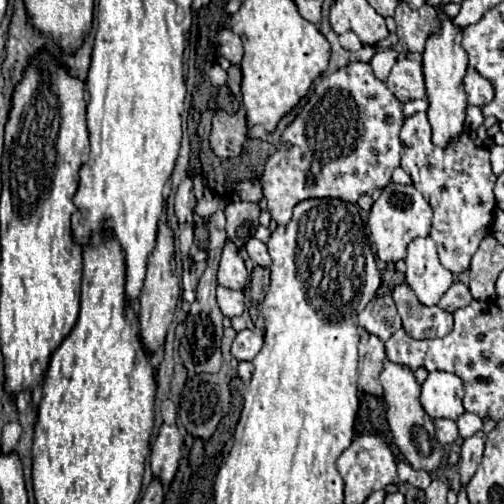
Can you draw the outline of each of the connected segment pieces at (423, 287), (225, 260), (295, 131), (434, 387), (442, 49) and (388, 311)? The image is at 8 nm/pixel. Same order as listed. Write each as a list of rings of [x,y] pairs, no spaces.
[[[415,238],[407,246],[407,284],[413,288],[421,304],[435,306],[441,296],[449,290],[453,276],[447,268],[441,266],[435,242],[427,238]]]
[[[227,240],[225,248],[223,248],[223,256],[219,262],[219,274],[217,274],[217,282],[225,288],[231,290],[243,290],[247,284],[247,268],[243,258],[237,254],[237,246],[231,244],[231,240]]]
[[[355,62],[329,76],[315,80],[313,96],[309,96],[301,114],[287,126],[281,138],[281,148],[269,156],[265,170],[261,174],[263,198],[267,200],[271,218],[285,226],[289,224],[291,210],[297,202],[307,198],[339,198],[347,202],[357,202],[363,194],[373,194],[375,188],[383,188],[391,182],[391,172],[399,166],[401,142],[399,130],[403,126],[401,104],[393,92],[375,78],[369,64]]]
[[[433,370],[427,380],[421,384],[421,406],[423,410],[435,418],[457,420],[463,410],[463,380],[453,372]]]
[[[439,6],[441,18],[441,34],[429,36],[423,52],[423,78],[427,90],[427,116],[433,128],[433,144],[439,148],[447,148],[451,142],[459,140],[465,132],[465,112],[467,112],[467,94],[463,88],[463,72],[467,70],[467,52],[461,48],[461,28],[455,28],[451,18],[443,14],[443,6]]]
[[[391,294],[385,296],[375,296],[365,310],[359,316],[359,326],[365,328],[369,334],[375,334],[383,342],[401,328],[401,320],[395,308],[395,302]]]

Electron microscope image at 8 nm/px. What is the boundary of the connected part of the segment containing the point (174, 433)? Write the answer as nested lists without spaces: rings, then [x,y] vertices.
[[[163,422],[159,436],[151,448],[151,470],[153,476],[159,476],[163,484],[169,484],[177,472],[181,458],[181,436],[175,424]]]

